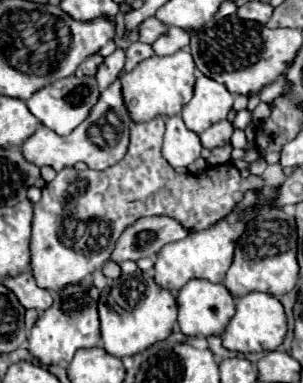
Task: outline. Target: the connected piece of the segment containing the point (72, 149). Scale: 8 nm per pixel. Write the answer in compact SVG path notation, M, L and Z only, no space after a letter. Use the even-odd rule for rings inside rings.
M116 80L112 86L108 86L100 94L100 100L92 108L90 116L80 126L76 126L68 136L58 136L56 132L40 124L38 130L22 144L22 154L30 164L38 168L52 166L56 172L60 172L62 168L74 166L76 162L84 162L92 170L106 170L108 166L124 158L128 148L130 124L132 120L128 118L128 112L124 110L124 102L122 102L120 80Z

